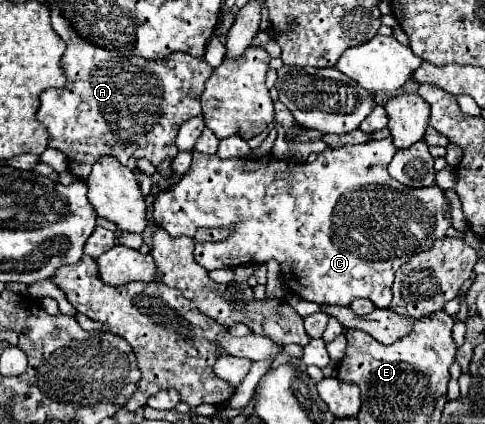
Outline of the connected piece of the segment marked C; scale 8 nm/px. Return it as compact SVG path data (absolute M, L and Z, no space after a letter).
M384 138L384 140L370 140L366 144L346 144L340 148L326 148L324 152L318 154L318 158L308 164L296 164L292 160L276 160L276 158L228 158L222 160L218 156L208 156L208 154L200 154L200 152L192 152L194 160L190 170L168 190L160 190L154 196L154 220L156 224L160 224L162 228L166 228L166 232L170 236L194 236L196 230L200 226L206 228L228 228L230 230L230 238L220 240L220 242L196 242L196 250L194 250L194 258L200 266L204 266L206 270L216 270L216 268L236 268L242 264L262 264L268 262L270 258L280 262L280 270L282 276L288 284L288 288L292 292L296 292L300 298L308 300L308 302L318 302L318 304L332 304L332 306L344 306L348 308L352 300L356 298L368 298L376 304L376 308L388 308L392 302L392 282L394 282L394 274L396 270L408 262L408 258L412 258L418 252L428 250L434 240L444 238L446 230L452 226L452 216L450 216L450 202L446 200L446 192L440 186L428 186L428 188L408 188L402 186L400 182L396 182L386 166L390 164L390 156L396 154L396 148L392 144L392 138Z

